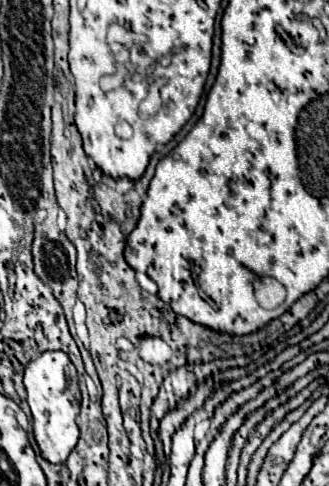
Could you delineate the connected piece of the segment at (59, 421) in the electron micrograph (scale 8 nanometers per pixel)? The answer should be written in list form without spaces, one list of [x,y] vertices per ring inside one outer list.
[[[50,350],[32,358],[24,372],[24,386],[28,392],[28,406],[32,412],[34,438],[40,446],[42,456],[54,464],[66,462],[66,458],[78,442],[78,426],[74,418],[80,412],[78,376],[68,354],[62,350]]]

